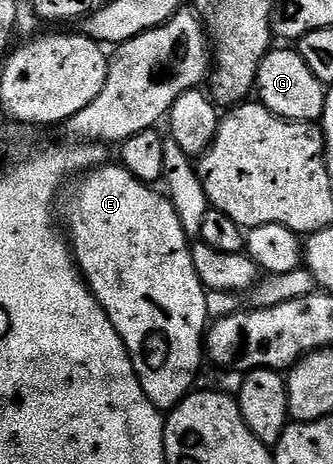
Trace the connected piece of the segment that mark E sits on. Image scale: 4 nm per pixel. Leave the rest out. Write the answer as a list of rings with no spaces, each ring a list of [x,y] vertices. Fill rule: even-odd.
[[[103,163],[97,169],[81,174],[69,186],[70,194],[69,189],[65,194],[64,229],[78,272],[126,345],[132,367],[140,379],[140,387],[144,387],[144,395],[148,395],[159,411],[169,411],[195,388],[198,368],[204,362],[208,290],[200,283],[200,275],[192,259],[191,238],[187,236],[170,198],[158,194],[154,190],[157,188],[147,182],[137,181],[121,164],[110,164]]]

